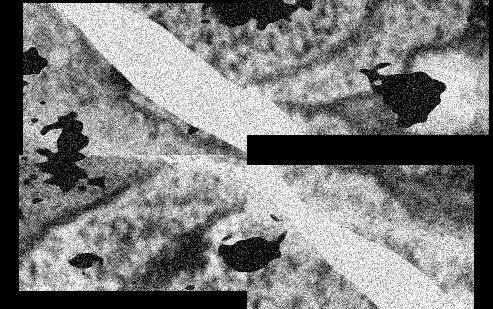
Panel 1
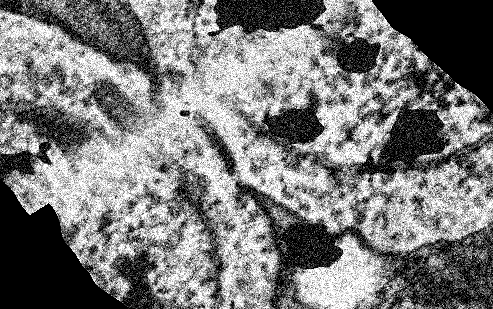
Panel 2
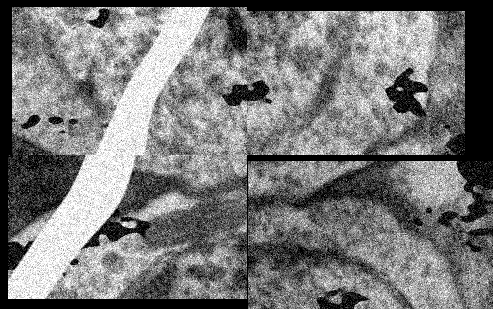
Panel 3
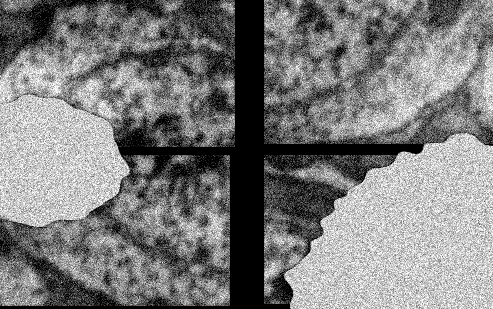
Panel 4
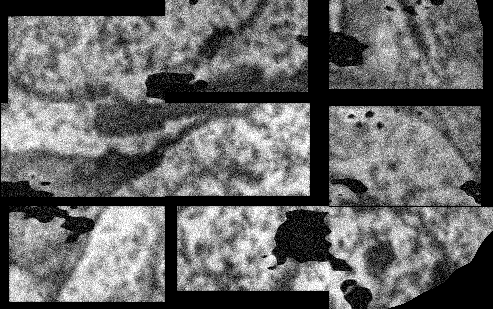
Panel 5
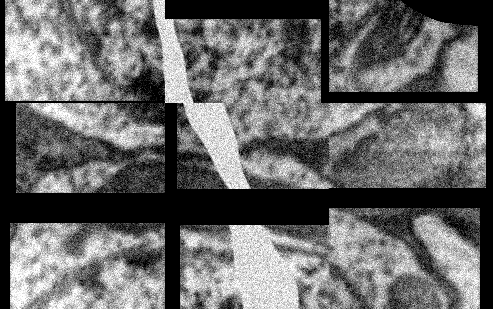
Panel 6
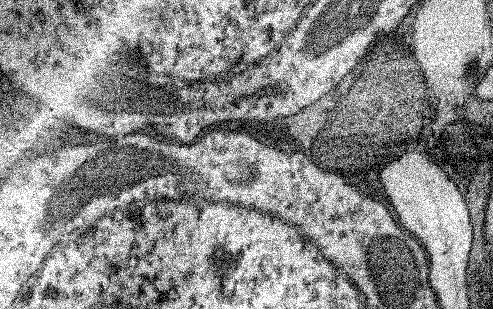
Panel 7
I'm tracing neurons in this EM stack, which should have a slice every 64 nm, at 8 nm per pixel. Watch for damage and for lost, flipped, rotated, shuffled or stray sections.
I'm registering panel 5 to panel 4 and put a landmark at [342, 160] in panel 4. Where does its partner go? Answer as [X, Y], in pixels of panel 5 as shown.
[121, 167]

